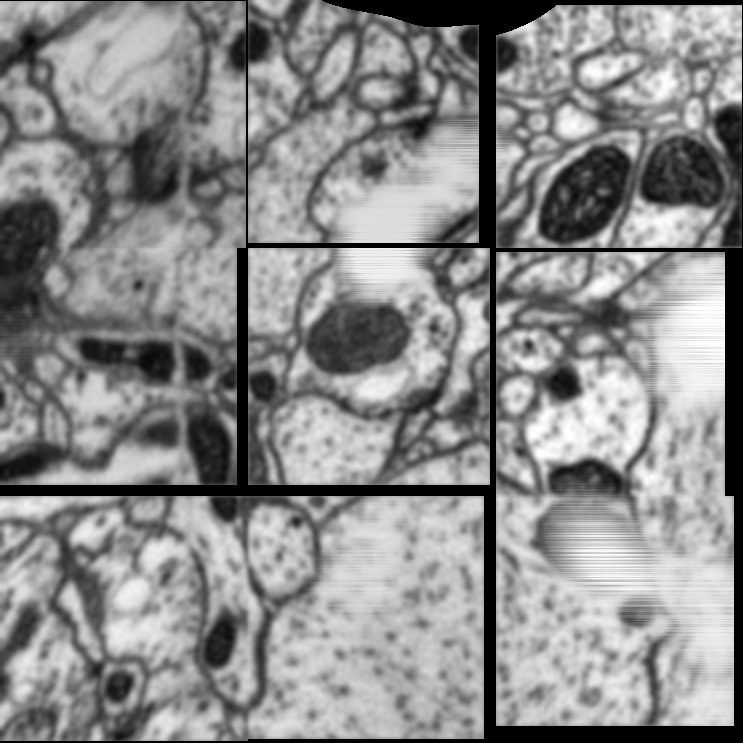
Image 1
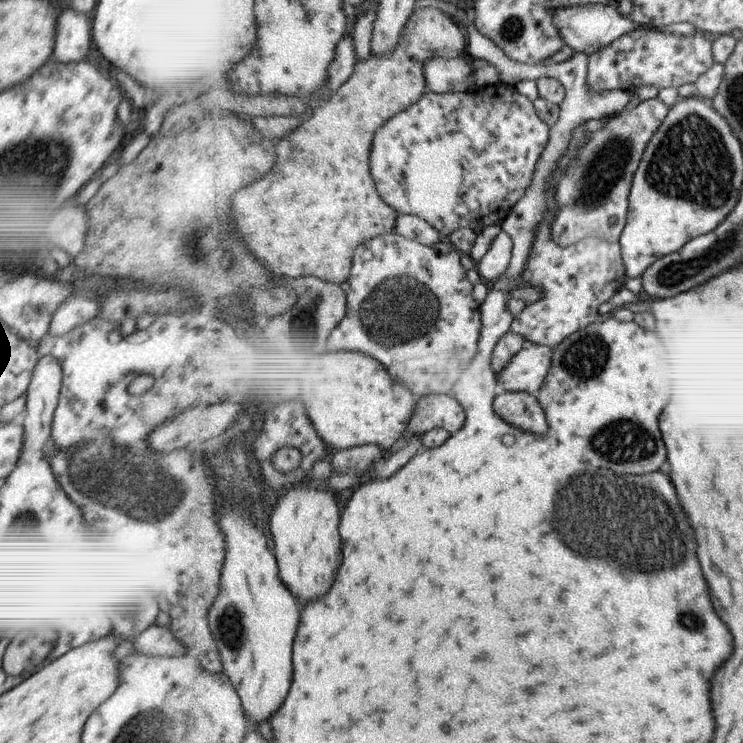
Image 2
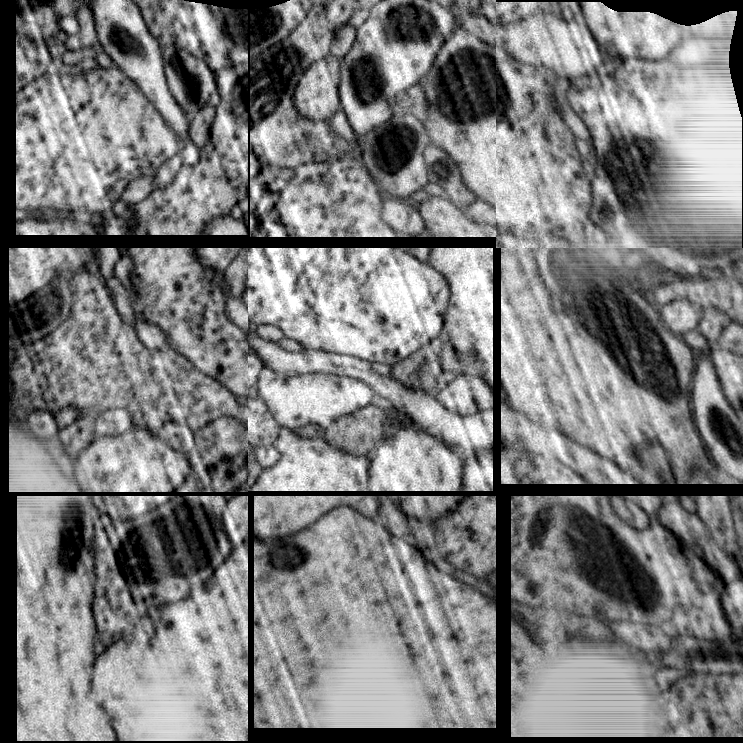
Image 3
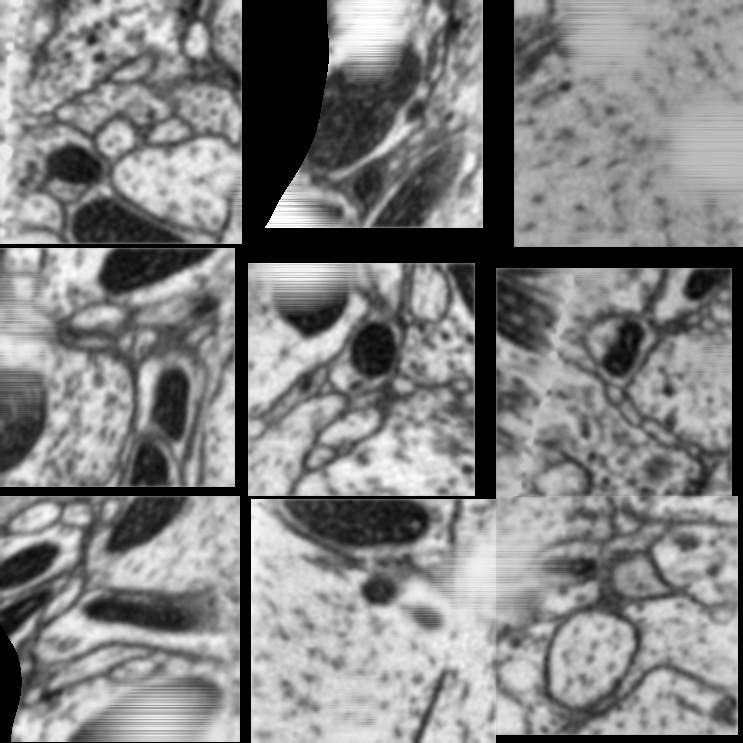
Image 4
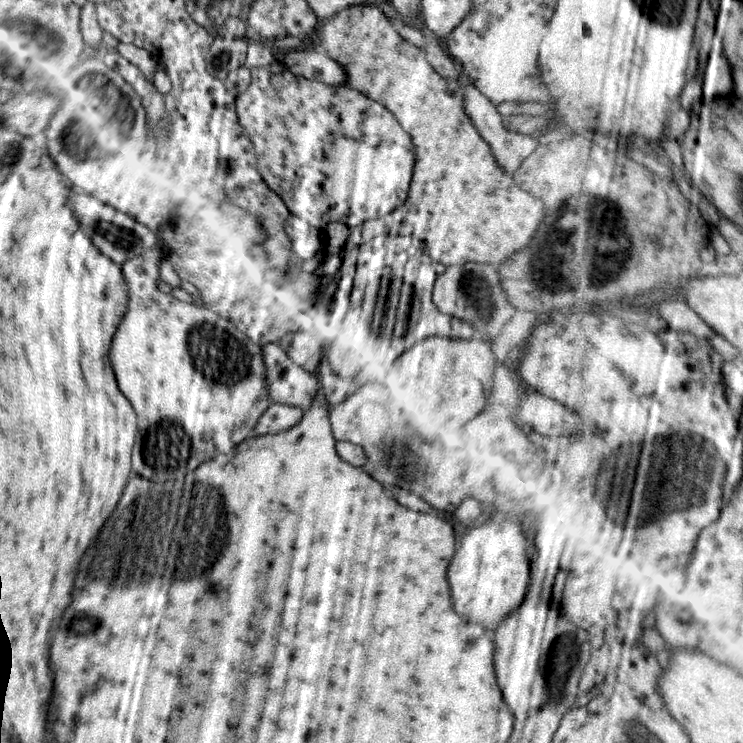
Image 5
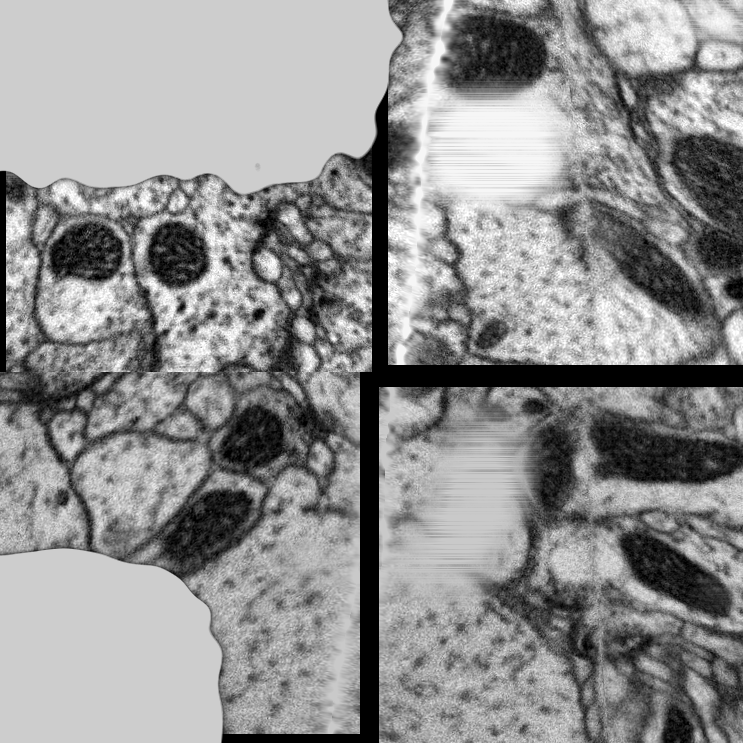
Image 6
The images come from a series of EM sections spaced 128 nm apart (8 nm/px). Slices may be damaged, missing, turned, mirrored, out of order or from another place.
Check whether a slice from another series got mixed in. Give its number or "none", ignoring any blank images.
none

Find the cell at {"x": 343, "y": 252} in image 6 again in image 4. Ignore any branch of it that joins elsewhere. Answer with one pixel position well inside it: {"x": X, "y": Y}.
{"x": 350, "y": 427}

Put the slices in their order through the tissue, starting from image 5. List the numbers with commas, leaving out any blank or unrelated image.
5, 2, 1, 6, 4, 3

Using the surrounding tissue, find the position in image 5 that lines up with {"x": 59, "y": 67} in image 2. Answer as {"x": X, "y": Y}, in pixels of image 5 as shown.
{"x": 735, "y": 92}

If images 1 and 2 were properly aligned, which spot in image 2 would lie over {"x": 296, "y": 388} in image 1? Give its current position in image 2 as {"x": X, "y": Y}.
{"x": 334, "y": 350}

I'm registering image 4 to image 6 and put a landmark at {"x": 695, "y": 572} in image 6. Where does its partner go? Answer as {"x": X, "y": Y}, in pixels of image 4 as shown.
{"x": 94, "y": 728}

